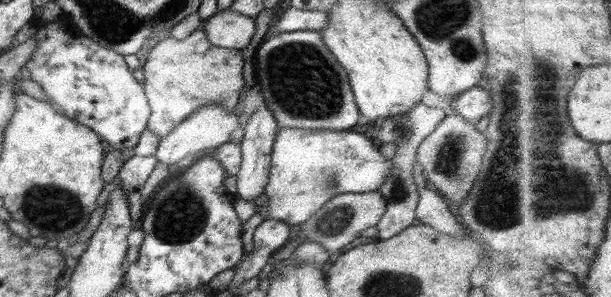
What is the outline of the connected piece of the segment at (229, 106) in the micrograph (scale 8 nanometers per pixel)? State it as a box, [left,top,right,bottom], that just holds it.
[141,29,244,139]

